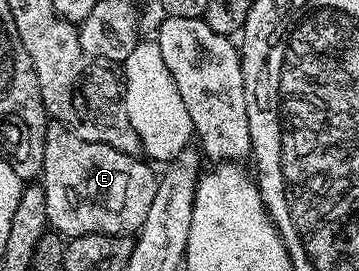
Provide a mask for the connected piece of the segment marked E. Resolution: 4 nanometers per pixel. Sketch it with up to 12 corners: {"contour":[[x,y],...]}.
{"contour":[[46,127],[40,185],[63,239],[133,235],[149,161]]}

